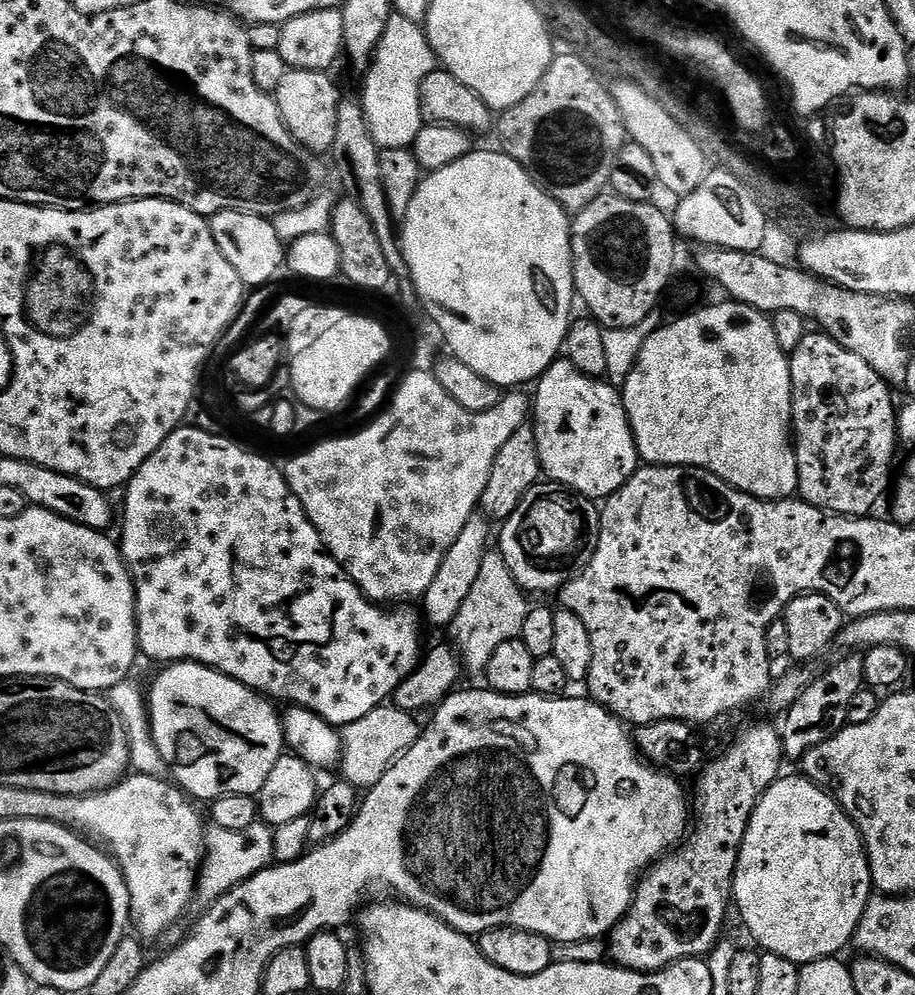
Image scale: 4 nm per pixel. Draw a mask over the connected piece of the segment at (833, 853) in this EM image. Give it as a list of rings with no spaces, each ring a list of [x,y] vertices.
[[[784,774],[772,783],[746,826],[732,895],[741,922],[756,939],[755,947],[778,954],[778,958],[786,958],[797,966],[839,957],[840,951],[853,943],[862,910],[866,910],[866,902],[874,895],[872,875],[864,839],[831,791],[800,774]]]

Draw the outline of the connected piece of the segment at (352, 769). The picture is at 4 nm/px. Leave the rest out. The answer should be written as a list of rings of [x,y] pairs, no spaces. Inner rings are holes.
[[[381,706],[370,710],[366,718],[358,718],[358,722],[343,725],[340,732],[339,775],[347,784],[353,784],[358,790],[373,788],[386,774],[388,767],[406,750],[410,750],[410,746],[414,746],[422,726],[427,724],[429,719],[427,711],[413,715],[395,706]]]

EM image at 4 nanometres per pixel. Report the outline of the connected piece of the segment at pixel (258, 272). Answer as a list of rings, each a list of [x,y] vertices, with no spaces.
[[[222,210],[210,217],[214,242],[218,242],[218,250],[234,266],[238,278],[249,289],[260,290],[276,276],[279,268],[286,264],[286,244],[278,238],[271,219],[259,216],[253,212],[239,212],[238,210]]]

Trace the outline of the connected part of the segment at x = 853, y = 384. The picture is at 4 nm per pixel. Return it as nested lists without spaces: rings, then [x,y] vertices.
[[[810,330],[805,334],[790,353],[788,365],[799,499],[835,516],[871,517],[872,507],[889,487],[893,475],[892,459],[898,445],[898,404],[892,401],[892,392],[888,389],[891,387],[866,362],[862,362],[858,354],[846,350],[820,330]]]

